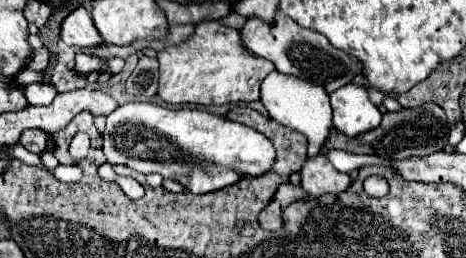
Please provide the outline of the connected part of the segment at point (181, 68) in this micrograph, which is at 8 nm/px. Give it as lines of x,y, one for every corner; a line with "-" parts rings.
203,21
195,27
195,33
179,45
165,47
157,53
159,61
159,91
157,95
171,105
195,103
195,105
225,105
225,103
251,103
259,101
259,85
265,75
273,71
273,63
255,55
243,47
239,31
229,29
219,21

